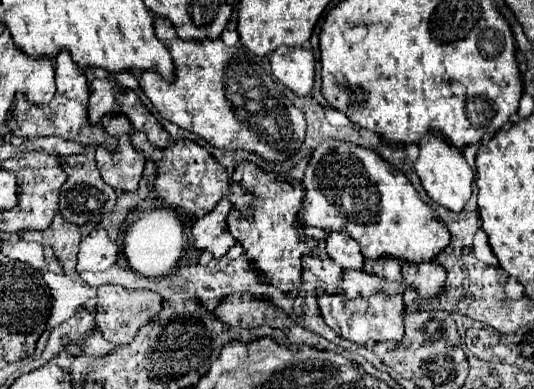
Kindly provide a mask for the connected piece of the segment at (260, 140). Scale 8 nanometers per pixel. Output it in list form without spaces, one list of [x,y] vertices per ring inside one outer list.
[[[162,16],[154,18],[154,30],[174,60],[174,82],[166,82],[158,72],[140,72],[140,88],[166,120],[206,138],[216,148],[250,150],[270,162],[282,162],[302,146],[304,114],[286,98],[286,88],[264,72],[254,54],[242,46],[228,48],[220,38],[180,40]]]

